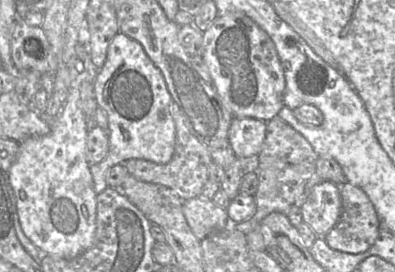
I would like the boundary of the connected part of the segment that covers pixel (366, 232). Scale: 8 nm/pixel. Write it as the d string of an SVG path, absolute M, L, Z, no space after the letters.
M347 181L339 187L341 213L335 226L323 238L334 250L352 254L365 252L378 238L378 215L362 189Z

